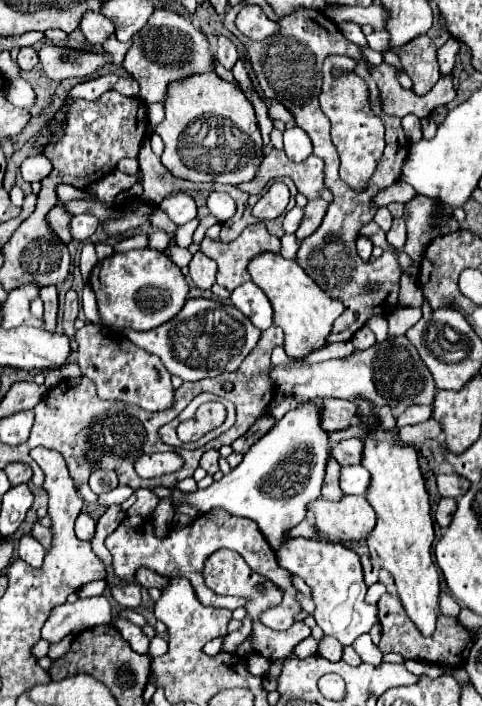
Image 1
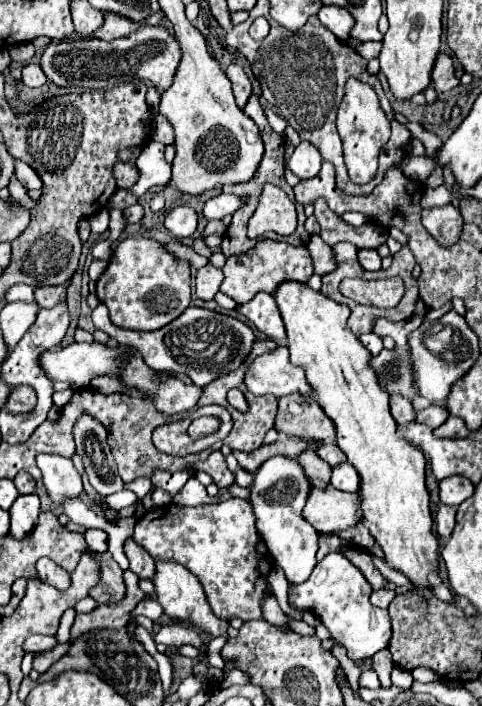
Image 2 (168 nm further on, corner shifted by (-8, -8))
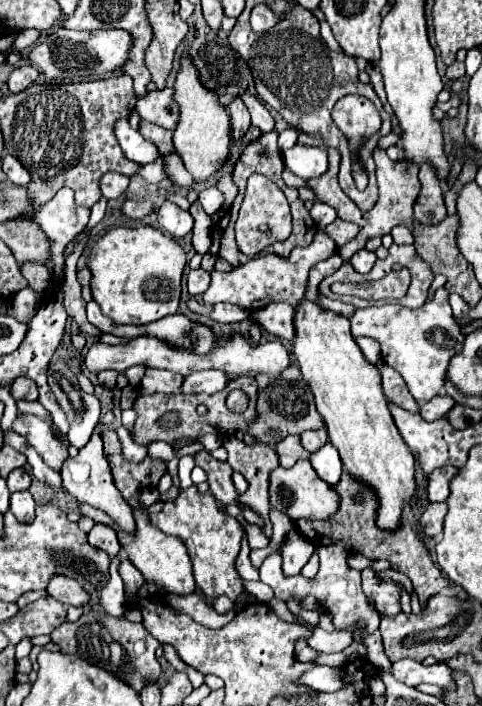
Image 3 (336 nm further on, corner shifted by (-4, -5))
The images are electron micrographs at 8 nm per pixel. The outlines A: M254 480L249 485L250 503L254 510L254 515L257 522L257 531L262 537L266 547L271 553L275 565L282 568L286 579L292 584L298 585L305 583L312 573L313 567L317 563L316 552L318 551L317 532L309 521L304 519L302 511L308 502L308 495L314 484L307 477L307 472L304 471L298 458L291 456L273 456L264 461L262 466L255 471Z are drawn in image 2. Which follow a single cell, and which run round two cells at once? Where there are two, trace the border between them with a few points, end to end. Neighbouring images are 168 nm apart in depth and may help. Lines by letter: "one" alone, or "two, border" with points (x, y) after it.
A: one

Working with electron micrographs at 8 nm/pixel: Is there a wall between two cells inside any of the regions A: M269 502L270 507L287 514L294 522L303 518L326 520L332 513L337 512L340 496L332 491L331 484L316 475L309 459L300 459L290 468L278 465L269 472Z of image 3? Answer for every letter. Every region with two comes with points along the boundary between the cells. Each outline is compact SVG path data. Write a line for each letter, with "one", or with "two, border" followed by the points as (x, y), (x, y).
A: one

